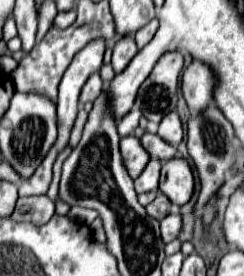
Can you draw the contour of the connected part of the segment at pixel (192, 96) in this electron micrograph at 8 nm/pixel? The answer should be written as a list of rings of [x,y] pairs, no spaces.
[[[198,60],[182,72],[182,96],[194,114],[202,112],[212,102],[214,82],[216,78],[210,68]]]

